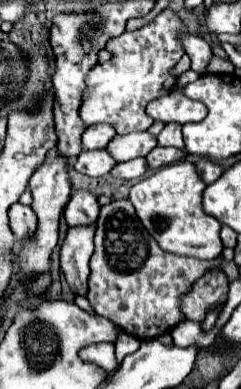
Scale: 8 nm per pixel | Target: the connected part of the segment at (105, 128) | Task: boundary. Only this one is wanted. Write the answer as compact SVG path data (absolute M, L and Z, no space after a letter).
M92 125L84 129L84 137L82 137L82 149L84 151L92 151L92 149L104 149L108 145L108 141L116 135L116 131L110 125Z

